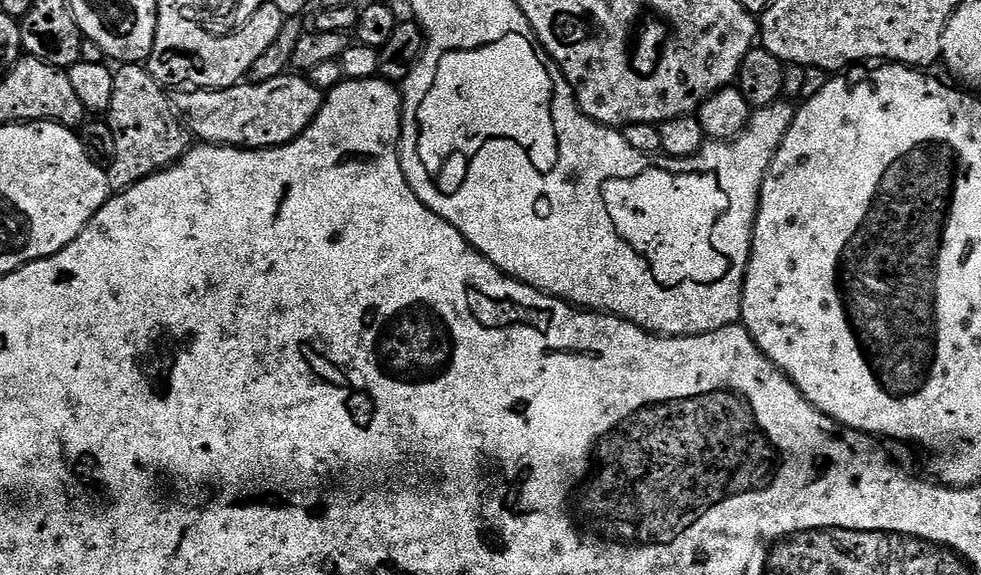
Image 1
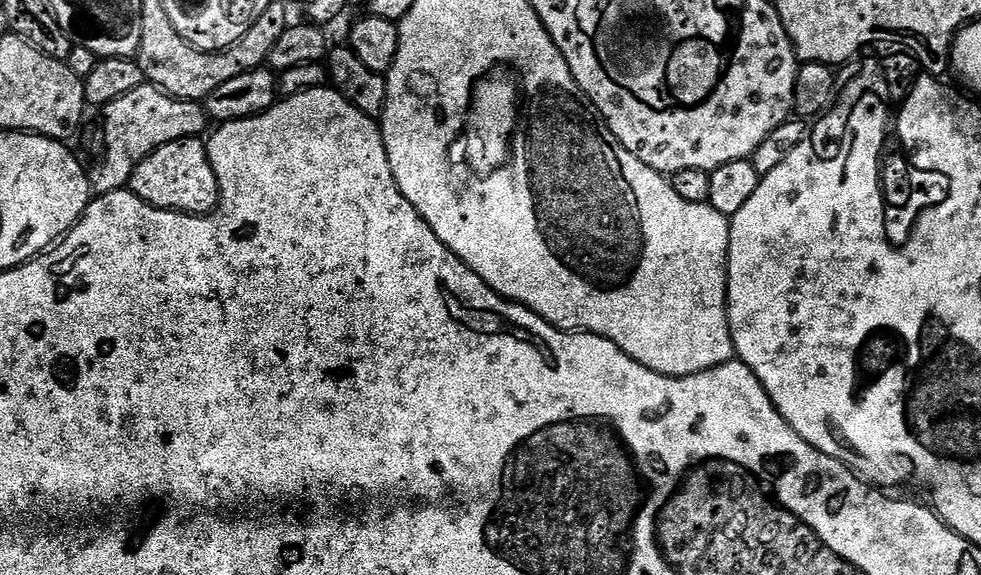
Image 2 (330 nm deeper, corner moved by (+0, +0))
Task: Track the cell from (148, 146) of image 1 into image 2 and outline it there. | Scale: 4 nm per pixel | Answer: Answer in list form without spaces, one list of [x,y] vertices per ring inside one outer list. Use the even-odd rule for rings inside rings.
[[[200,138],[172,140],[161,148],[155,148],[134,170],[130,191],[155,208],[194,216],[207,216],[220,202],[220,183],[208,161],[205,141]]]

